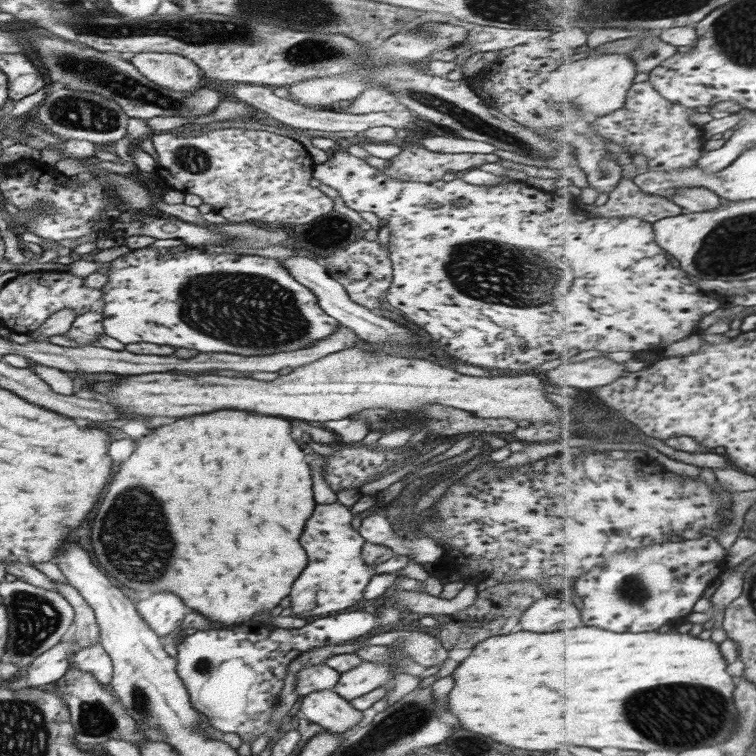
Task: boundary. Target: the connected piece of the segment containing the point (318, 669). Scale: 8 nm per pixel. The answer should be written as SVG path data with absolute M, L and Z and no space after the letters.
M307 664L296 674L295 694L299 698L313 691L331 689L337 682L339 673L322 664Z

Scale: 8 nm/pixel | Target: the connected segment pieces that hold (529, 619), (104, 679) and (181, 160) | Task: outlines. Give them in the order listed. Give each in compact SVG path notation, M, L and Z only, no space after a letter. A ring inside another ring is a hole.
M547 592L545 596L532 602L518 620L521 630L531 632L553 632L563 628L581 626L581 612L573 602L559 602L560 593ZM555 596L555 598L549 598Z
M100 643L78 649L69 659L76 668L88 672L99 684L109 684L112 677L112 662Z
M226 128L212 129L193 136L181 136L180 129L157 132L151 135L151 141L157 155L154 172L158 178L168 188L199 196L203 204L210 204L229 222L293 228L295 224L307 224L331 212L332 198L317 189L312 178L315 164L303 145L295 139L265 130Z

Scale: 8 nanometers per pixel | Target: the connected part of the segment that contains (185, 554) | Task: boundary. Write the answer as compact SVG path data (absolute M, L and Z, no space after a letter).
M215 410L209 414L197 414L197 416L187 416L179 418L171 424L163 424L155 428L151 434L135 440L135 450L131 456L119 464L113 480L107 486L107 492L97 508L97 514L93 516L91 522L91 546L95 560L99 568L117 584L131 588L139 592L141 596L148 596L155 593L167 591L176 594L189 611L193 610L209 620L217 620L221 624L231 624L235 626L237 622L249 620L253 614L259 610L271 610L273 606L279 604L283 596L289 594L291 583L307 564L306 552L299 546L297 538L303 530L305 520L313 512L313 498L311 498L311 474L309 466L305 464L305 454L297 446L297 442L291 438L291 428L287 420L275 418L275 416L251 416L247 412L239 410Z

